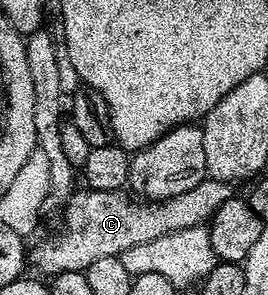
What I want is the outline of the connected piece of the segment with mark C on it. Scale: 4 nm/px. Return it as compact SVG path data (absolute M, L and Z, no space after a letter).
M211 179L165 201L145 201L124 191L77 188L63 211L64 226L60 233L38 242L33 249L31 246L31 268L33 265L37 274L48 273L47 275L66 271L83 273L90 267L90 263L95 263L98 259L119 257L130 251L130 247L138 247L138 243L150 243L154 239L162 239L162 235L211 221L214 211L218 211L218 207L222 207L222 203L233 196L234 189L229 182Z

